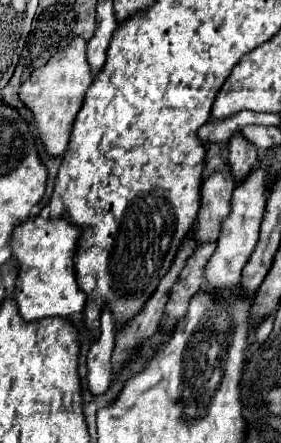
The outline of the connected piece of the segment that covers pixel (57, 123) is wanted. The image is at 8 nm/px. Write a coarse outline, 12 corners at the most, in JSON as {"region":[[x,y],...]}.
{"region":[[75,38],[19,88],[49,156],[67,150],[93,82]]}

